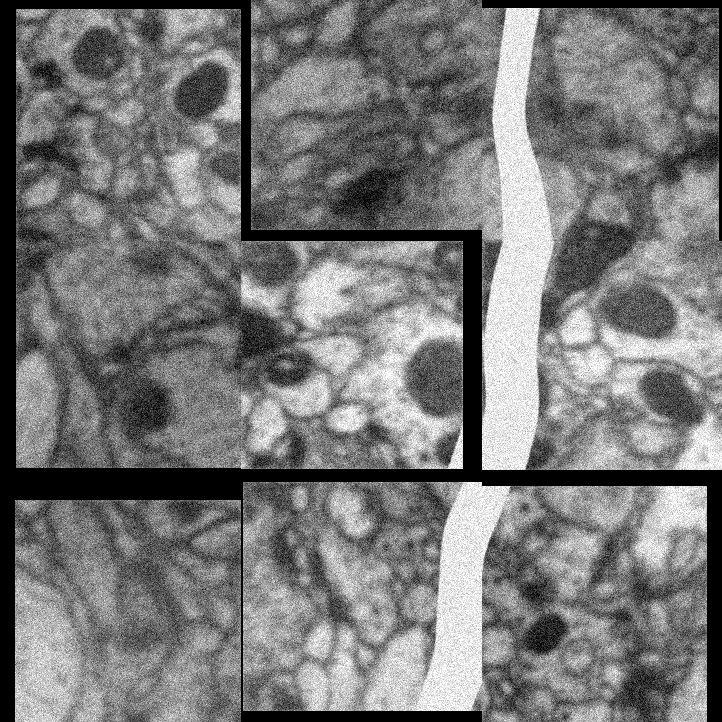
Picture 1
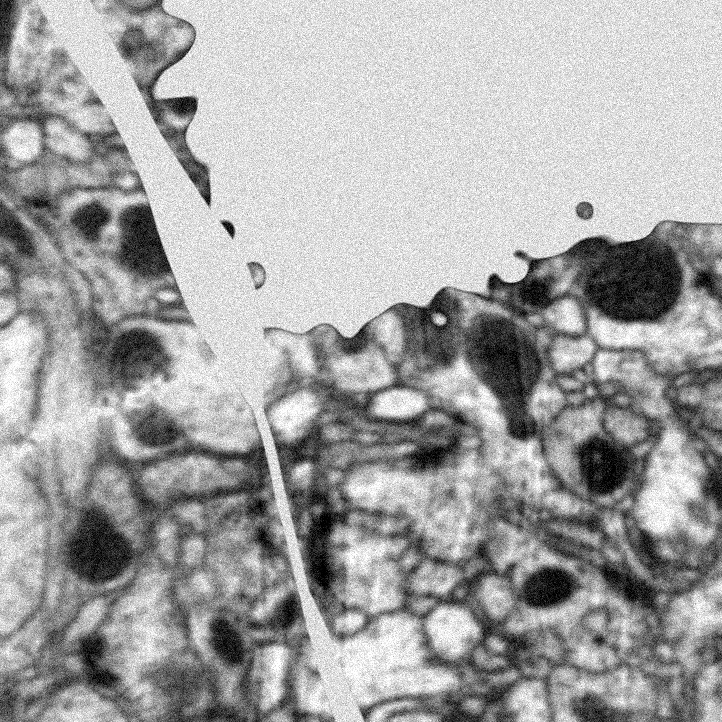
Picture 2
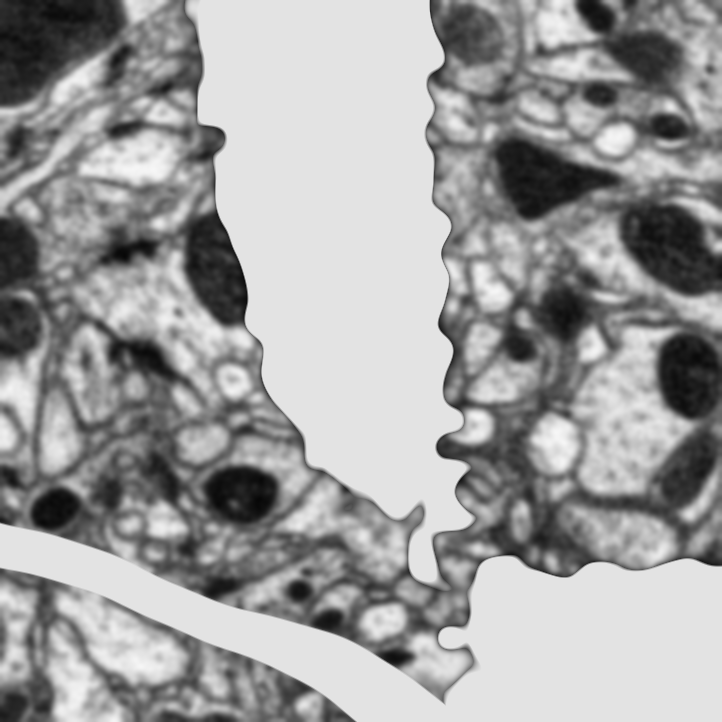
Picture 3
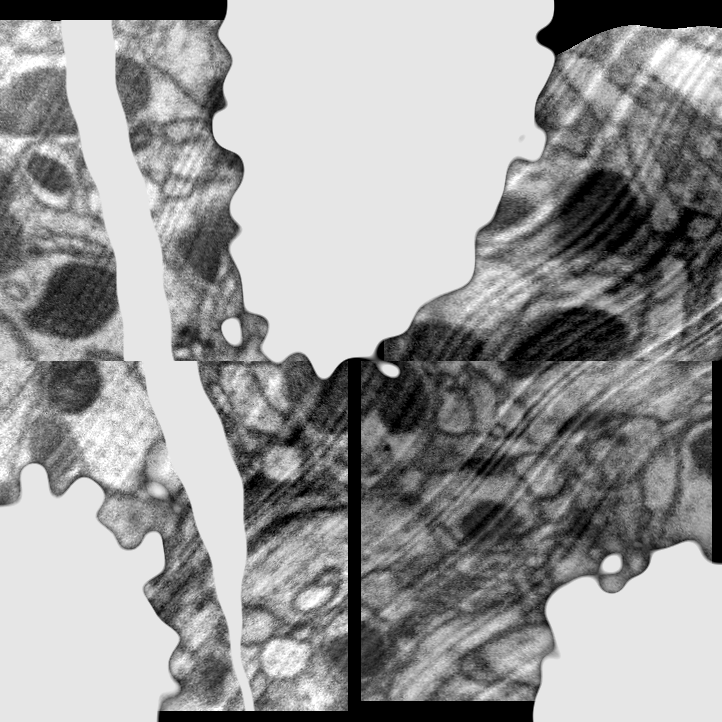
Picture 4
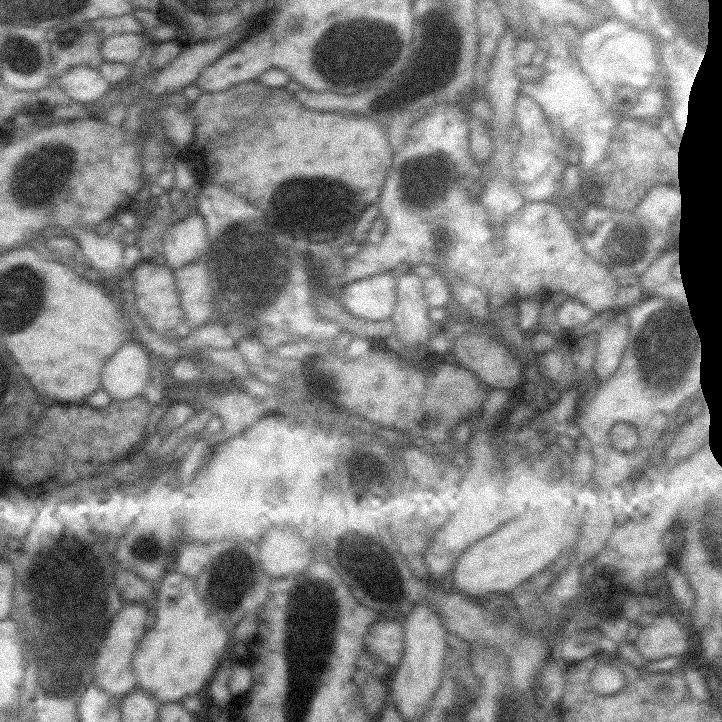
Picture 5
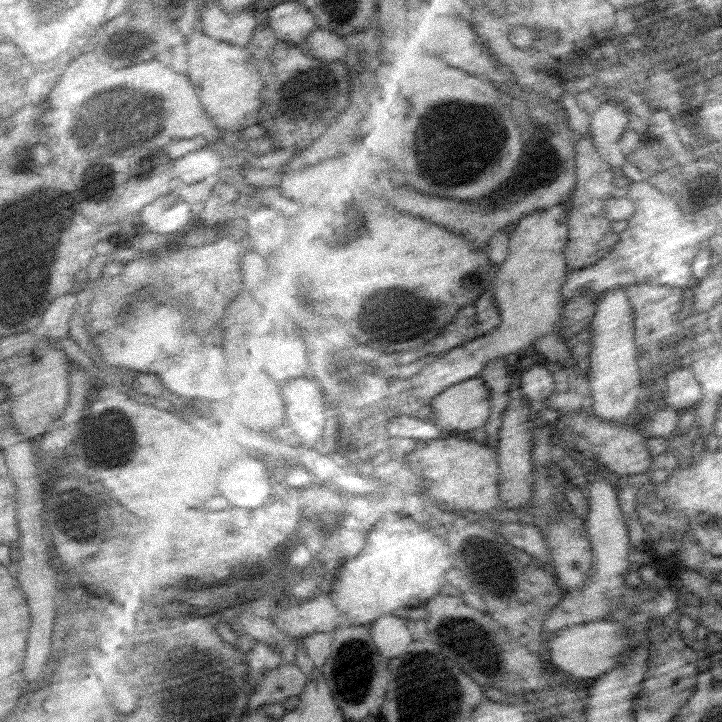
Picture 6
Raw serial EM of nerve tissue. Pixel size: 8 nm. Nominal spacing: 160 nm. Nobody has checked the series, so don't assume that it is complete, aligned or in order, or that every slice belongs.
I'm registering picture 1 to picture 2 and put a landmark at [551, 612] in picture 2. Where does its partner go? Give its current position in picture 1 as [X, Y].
[542, 654]

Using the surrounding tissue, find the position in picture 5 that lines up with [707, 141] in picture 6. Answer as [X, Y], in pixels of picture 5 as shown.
[606, 61]

